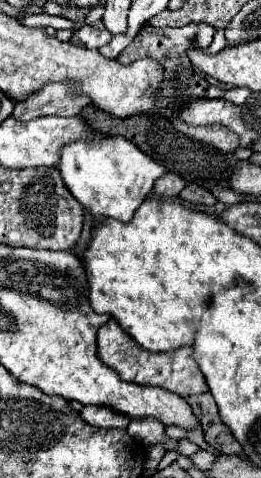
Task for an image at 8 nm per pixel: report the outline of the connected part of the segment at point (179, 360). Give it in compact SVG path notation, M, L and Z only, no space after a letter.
M109 320L103 324L97 332L97 354L99 360L105 366L111 366L121 380L125 382L135 382L135 384L147 384L147 386L161 386L165 390L171 390L183 398L189 398L193 394L203 394L207 392L207 382L203 372L199 370L197 362L193 360L193 348L183 346L177 350L169 352L149 352L143 350L127 332L121 330L121 326L115 320Z

